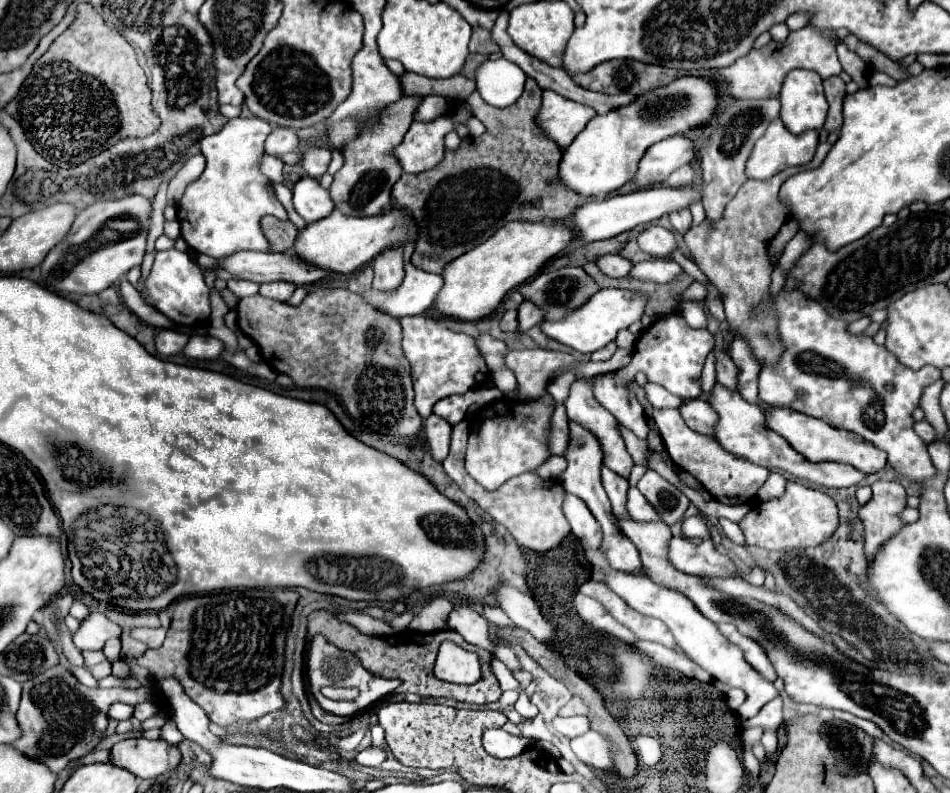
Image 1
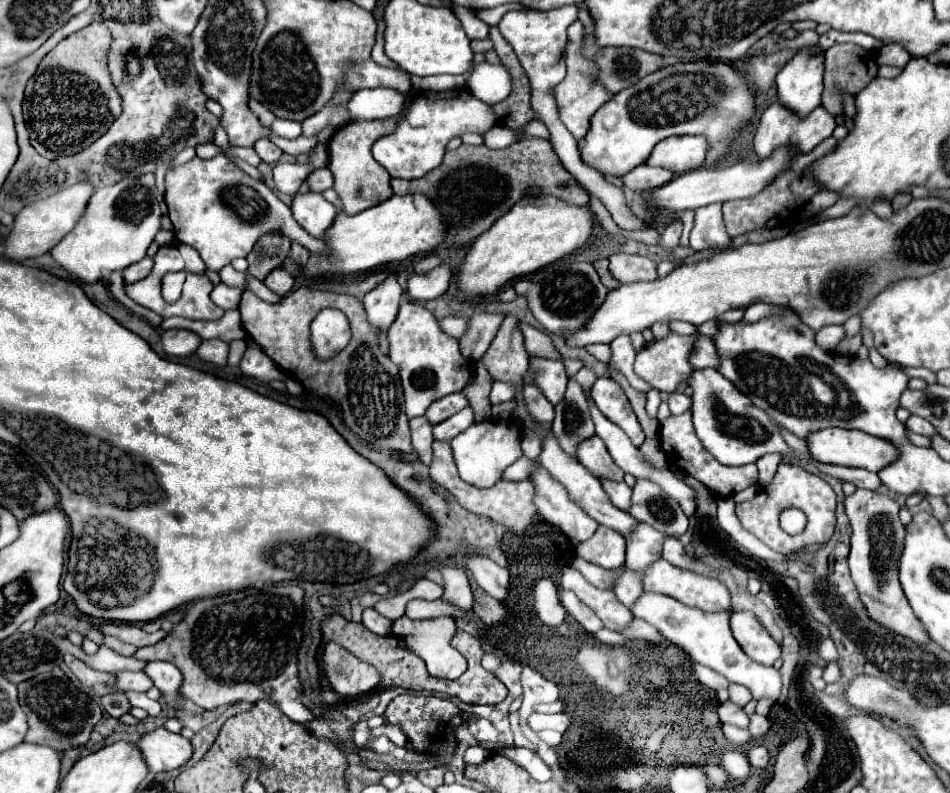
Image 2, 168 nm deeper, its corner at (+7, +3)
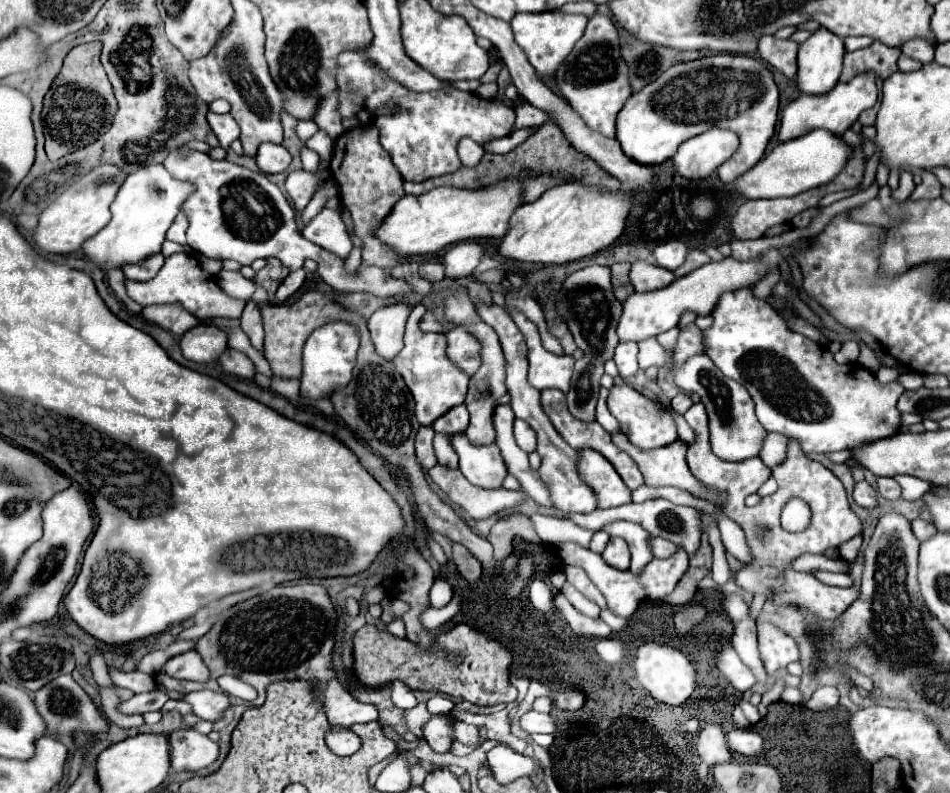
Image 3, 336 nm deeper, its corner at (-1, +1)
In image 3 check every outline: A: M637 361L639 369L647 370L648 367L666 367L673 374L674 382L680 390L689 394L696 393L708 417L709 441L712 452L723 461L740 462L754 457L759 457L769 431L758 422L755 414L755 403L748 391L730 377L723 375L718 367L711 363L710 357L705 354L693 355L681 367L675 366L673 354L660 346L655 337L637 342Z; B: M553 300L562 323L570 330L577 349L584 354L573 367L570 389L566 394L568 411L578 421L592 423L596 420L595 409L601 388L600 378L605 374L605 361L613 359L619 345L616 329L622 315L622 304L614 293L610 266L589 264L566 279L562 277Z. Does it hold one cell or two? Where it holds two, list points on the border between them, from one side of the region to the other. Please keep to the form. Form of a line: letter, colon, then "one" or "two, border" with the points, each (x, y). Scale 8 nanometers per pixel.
A: one
B: one

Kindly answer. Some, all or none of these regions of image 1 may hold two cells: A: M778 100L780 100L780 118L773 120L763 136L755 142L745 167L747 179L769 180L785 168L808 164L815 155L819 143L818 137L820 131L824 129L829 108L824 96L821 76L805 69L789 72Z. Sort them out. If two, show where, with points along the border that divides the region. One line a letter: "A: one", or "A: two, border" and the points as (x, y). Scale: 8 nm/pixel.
A: two, border (780, 118), (784, 127), (794, 134), (808, 130), (819, 131)

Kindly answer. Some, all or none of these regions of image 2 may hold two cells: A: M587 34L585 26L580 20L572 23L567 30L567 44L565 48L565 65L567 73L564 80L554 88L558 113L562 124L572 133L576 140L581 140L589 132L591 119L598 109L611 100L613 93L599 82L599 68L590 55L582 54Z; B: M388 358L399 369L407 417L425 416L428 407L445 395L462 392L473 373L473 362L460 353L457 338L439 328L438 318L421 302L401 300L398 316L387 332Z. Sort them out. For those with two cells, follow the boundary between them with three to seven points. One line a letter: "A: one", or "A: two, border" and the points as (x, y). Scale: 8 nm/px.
A: one
B: one

